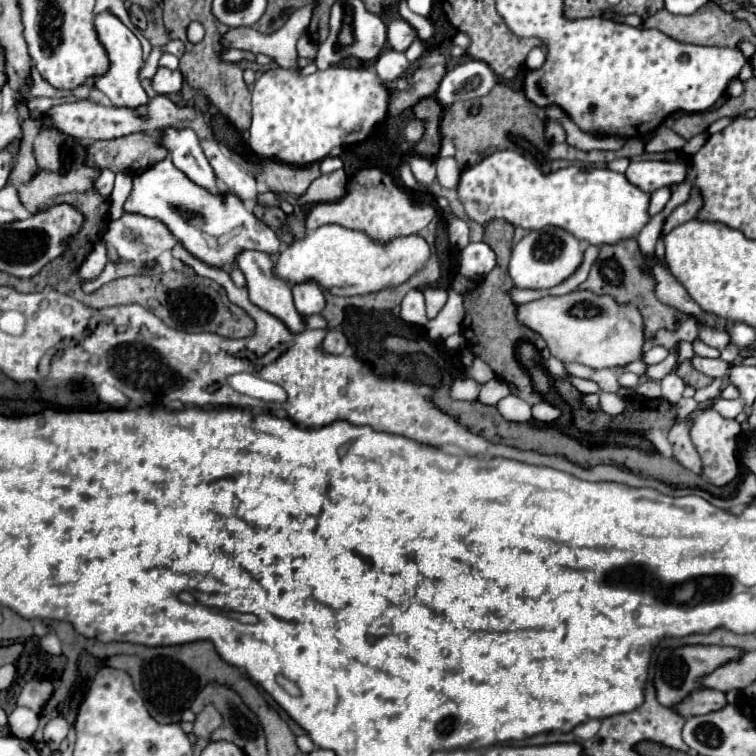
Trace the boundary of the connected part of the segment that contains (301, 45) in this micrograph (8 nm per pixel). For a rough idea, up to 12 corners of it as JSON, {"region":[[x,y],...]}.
{"region":[[308,35],[298,41],[298,55],[314,59],[318,45]]}

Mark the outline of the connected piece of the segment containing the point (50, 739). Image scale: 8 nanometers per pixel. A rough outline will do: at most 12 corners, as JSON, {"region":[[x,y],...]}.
{"region":[[64,717],[48,721],[44,741],[52,751],[66,739],[70,727]]}

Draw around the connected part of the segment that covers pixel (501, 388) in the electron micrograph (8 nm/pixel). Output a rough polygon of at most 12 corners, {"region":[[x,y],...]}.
{"region":[[492,379],[482,385],[478,401],[498,405],[510,395],[506,381]]}

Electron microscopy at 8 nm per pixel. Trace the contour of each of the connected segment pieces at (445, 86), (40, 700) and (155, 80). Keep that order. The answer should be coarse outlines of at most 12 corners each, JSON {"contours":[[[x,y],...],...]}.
{"contours":[[[484,61],[450,69],[436,91],[440,105],[488,95],[496,85]],[[28,681],[18,695],[18,705],[36,713],[52,697],[50,681]],[[158,67],[152,87],[160,95],[178,93],[182,73]]]}

